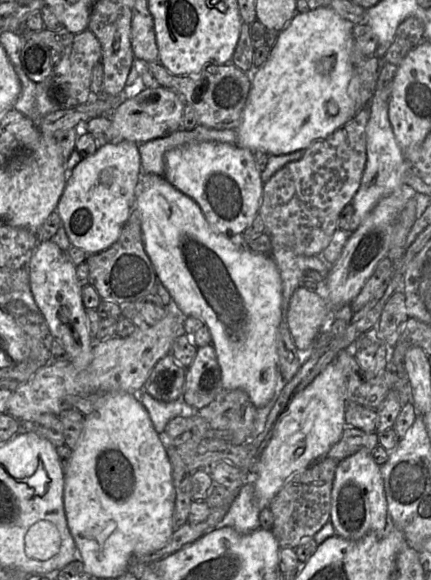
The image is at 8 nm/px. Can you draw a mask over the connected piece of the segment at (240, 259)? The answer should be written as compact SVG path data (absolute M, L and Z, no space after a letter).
M142 168L141 183L136 185L135 205L140 213L142 241L146 254L148 255L158 280L168 290L170 296L175 301L183 314L187 317L196 317L203 320L208 326L212 346L215 348L217 360L221 369L222 384L224 391L241 389L245 391L250 401L256 407L263 407L270 401L276 399L285 385L278 369L278 353L277 353L277 332L282 321L282 279L278 267L271 255L256 253L247 247L241 247L234 241L217 231L206 220L200 206L190 197L176 189L164 175L144 173Z

